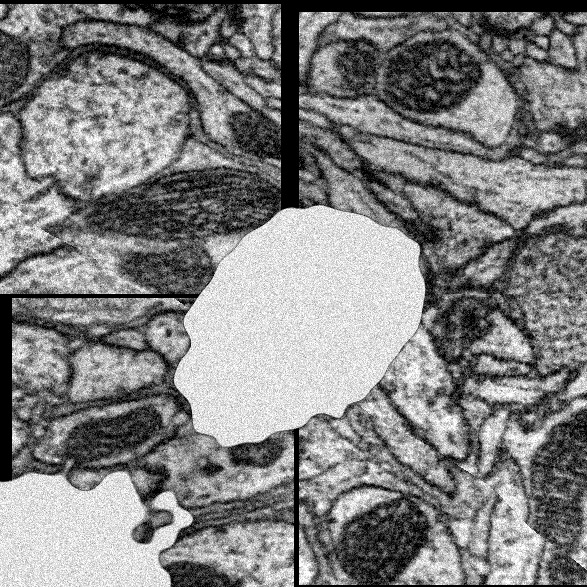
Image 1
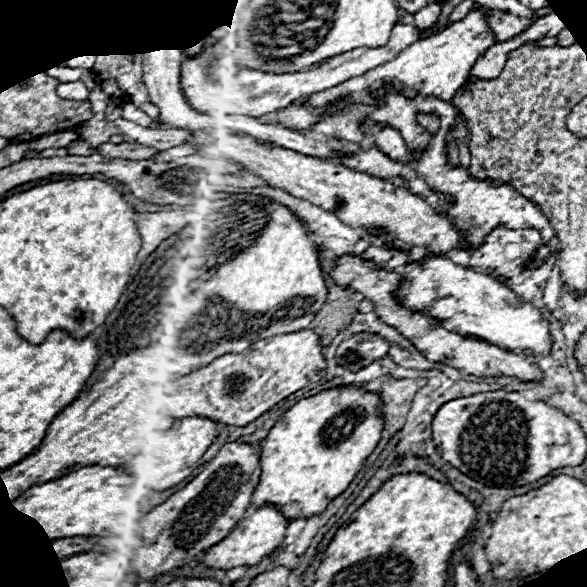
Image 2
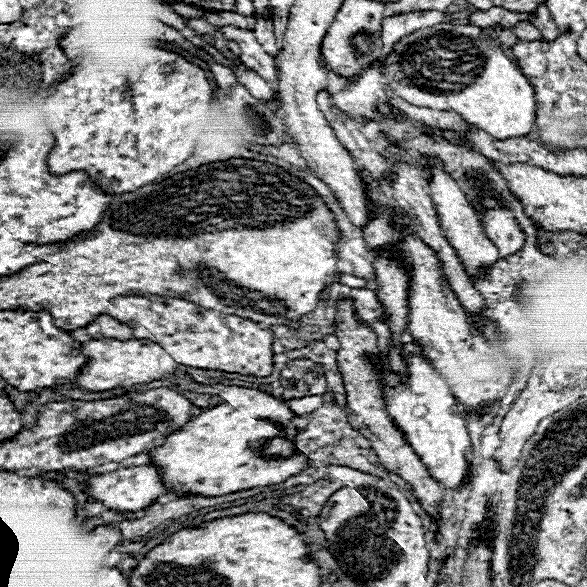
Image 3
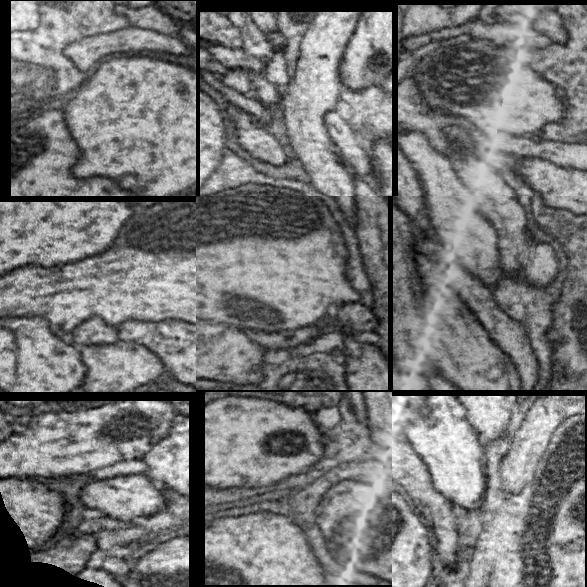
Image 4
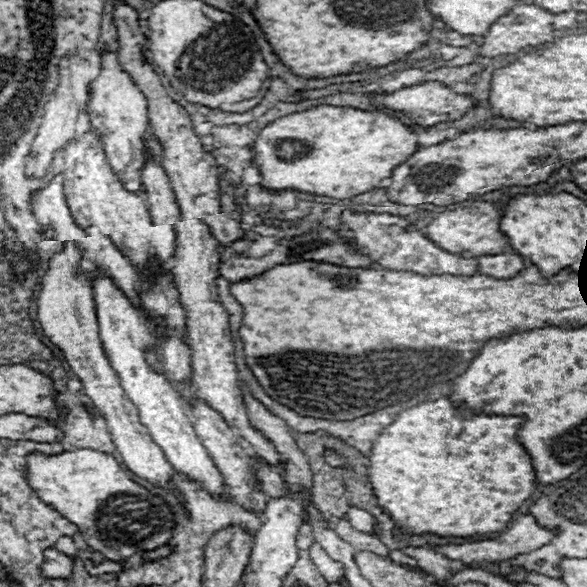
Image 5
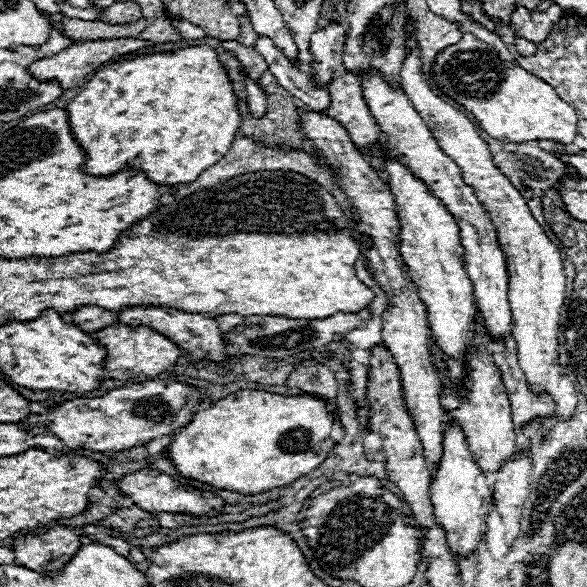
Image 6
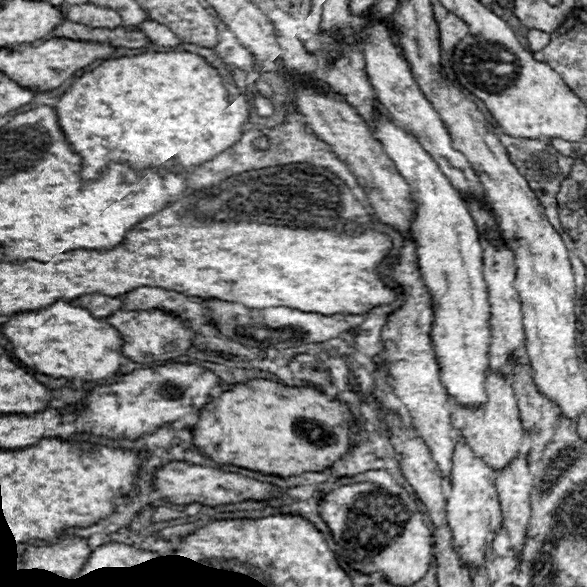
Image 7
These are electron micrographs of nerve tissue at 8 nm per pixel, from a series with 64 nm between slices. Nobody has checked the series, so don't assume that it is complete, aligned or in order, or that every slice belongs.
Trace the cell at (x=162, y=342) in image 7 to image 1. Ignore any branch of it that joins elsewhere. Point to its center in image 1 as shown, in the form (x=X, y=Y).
(x=101, y=372)

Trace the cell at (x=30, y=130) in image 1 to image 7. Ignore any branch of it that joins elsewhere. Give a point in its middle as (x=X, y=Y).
(x=167, y=110)

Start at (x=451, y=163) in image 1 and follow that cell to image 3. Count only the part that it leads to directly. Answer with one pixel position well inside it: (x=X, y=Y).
(x=555, y=204)

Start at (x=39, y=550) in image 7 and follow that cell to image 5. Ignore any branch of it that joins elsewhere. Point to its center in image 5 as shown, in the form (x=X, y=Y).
(x=524, y=25)

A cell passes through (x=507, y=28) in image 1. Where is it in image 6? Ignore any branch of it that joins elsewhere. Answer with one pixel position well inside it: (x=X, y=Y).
(x=500, y=3)

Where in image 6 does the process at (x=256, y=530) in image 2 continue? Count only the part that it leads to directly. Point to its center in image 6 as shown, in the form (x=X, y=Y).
(x=152, y=491)

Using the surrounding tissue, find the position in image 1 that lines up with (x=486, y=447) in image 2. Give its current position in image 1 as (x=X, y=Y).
(x=368, y=539)

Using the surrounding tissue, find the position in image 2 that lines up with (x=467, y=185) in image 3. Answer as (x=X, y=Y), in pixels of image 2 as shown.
(x=376, y=101)

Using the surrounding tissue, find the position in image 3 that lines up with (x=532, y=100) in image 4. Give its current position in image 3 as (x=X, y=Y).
(x=522, y=98)

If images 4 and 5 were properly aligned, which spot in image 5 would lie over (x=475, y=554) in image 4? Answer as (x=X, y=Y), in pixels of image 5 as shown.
(x=101, y=34)

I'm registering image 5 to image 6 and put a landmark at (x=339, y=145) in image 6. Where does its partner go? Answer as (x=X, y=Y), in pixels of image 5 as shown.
(x=255, y=444)

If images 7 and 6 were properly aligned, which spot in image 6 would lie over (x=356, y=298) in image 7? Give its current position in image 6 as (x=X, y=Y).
(x=351, y=299)

